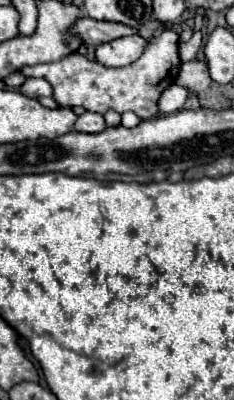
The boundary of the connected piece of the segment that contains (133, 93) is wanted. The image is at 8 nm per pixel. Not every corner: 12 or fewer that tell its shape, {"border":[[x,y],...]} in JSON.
{"border":[[179,35],[152,37],[126,67],[80,53],[22,67],[60,107],[158,115],[180,69]]}

